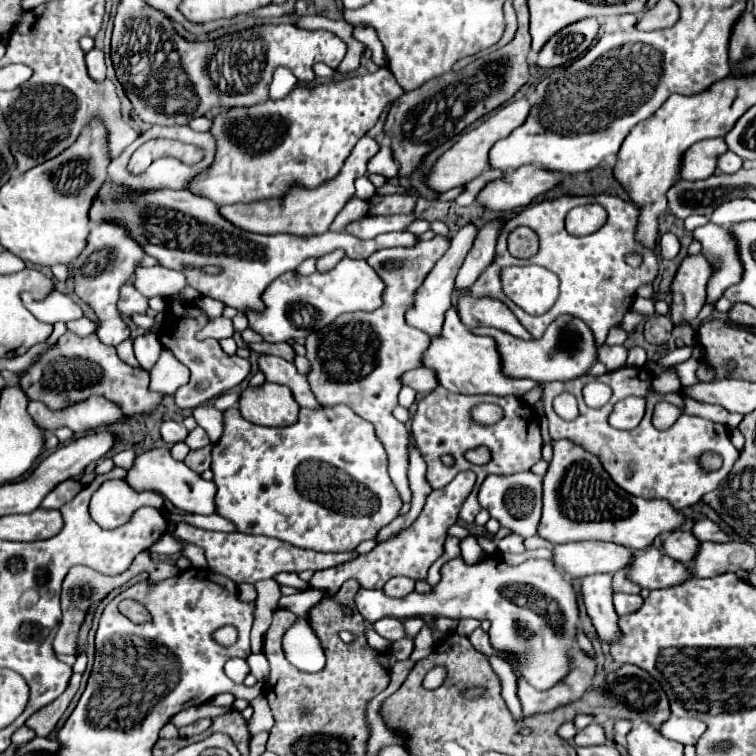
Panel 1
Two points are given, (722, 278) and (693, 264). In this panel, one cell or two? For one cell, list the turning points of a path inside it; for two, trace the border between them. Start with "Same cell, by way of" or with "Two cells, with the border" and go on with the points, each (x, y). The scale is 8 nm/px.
Two cells, with the border (701, 252), (709, 258), (711, 264), (715, 267), (715, 273), (710, 277), (707, 284), (705, 305)

